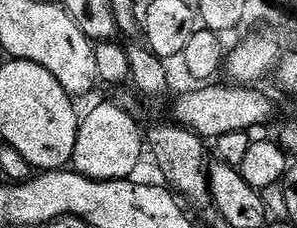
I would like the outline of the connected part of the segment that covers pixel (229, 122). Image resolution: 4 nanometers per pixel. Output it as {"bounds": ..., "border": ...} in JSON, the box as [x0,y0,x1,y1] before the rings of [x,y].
{"bounds":[174,85,275,141],"border":[[[199,85],[196,91],[187,91],[175,103],[174,122],[178,126],[186,127],[188,131],[194,131],[196,135],[207,141],[221,138],[225,133],[237,133],[245,131],[254,132],[254,127],[267,123],[275,115],[275,107],[267,95],[262,95],[259,89],[251,85],[230,85],[231,87],[211,87],[215,85]]]}

